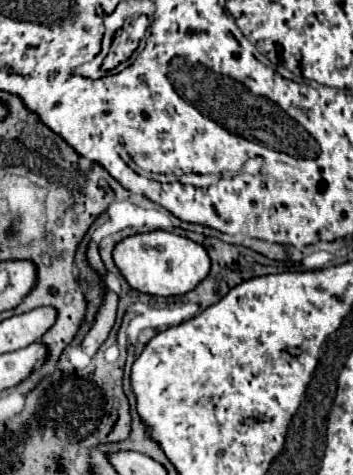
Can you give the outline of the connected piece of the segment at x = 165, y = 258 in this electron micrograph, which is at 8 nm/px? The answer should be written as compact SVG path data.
M165 230L135 234L121 240L113 248L113 262L131 288L153 296L179 296L191 292L191 288L207 276L211 266L211 260L207 252L203 252L201 244Z

